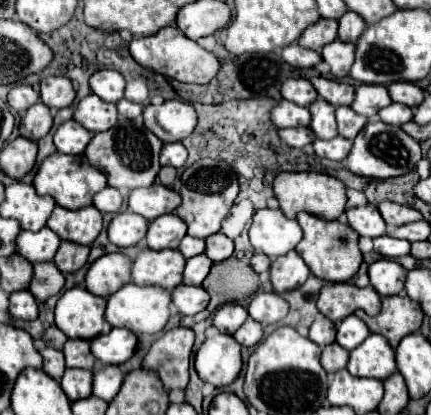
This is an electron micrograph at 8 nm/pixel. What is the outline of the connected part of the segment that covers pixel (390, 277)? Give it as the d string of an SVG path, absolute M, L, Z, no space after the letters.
M384 258L384 260L378 260L378 262L370 264L368 274L370 274L370 284L374 286L374 290L380 296L398 294L404 288L406 270L394 260Z

